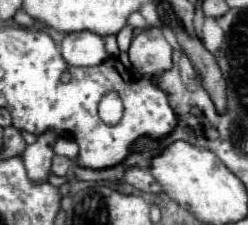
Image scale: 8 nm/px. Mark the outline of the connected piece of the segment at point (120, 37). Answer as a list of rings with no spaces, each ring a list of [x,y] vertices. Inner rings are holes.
[[[124,26],[124,28],[116,34],[116,40],[118,40],[120,52],[126,52],[128,46],[130,46],[130,40],[132,40],[132,28],[130,28],[130,26]]]

